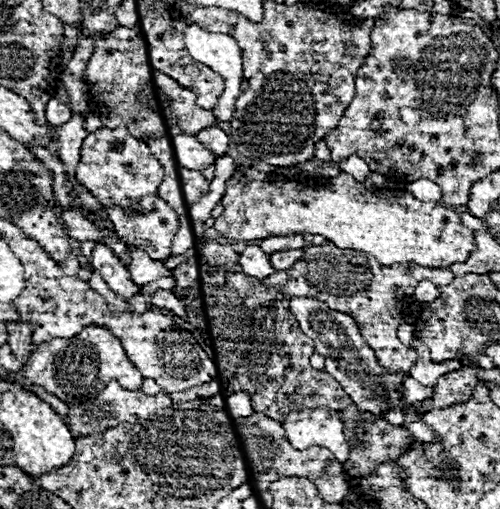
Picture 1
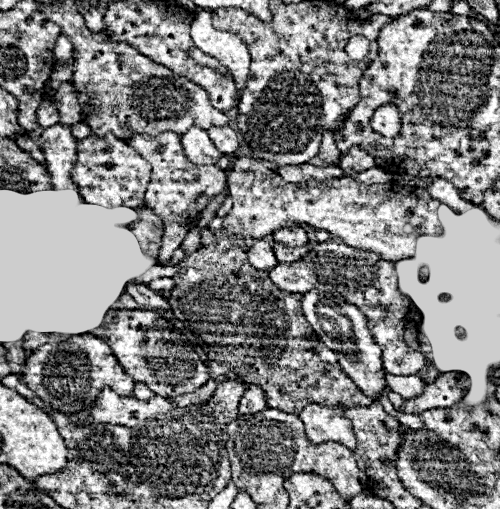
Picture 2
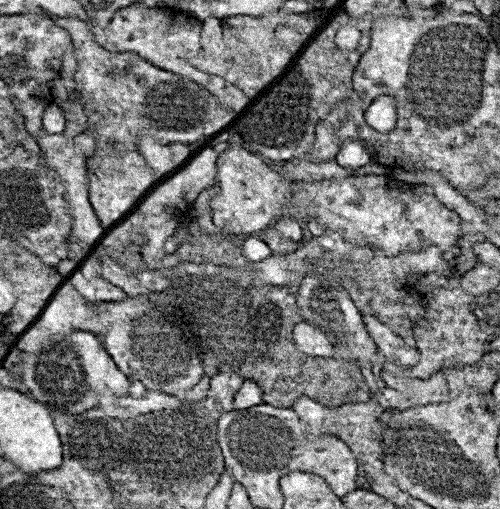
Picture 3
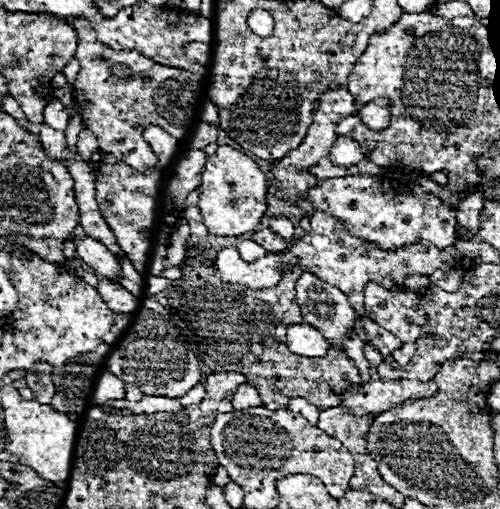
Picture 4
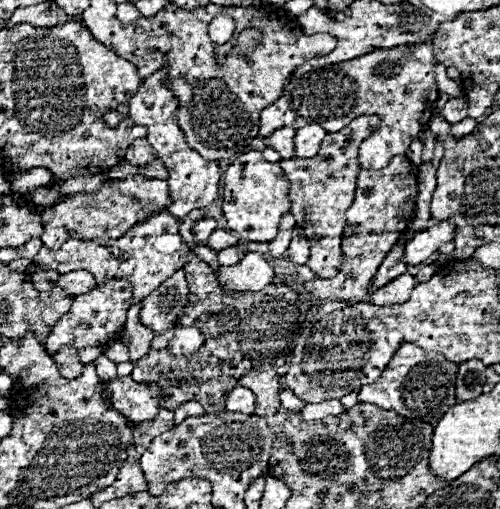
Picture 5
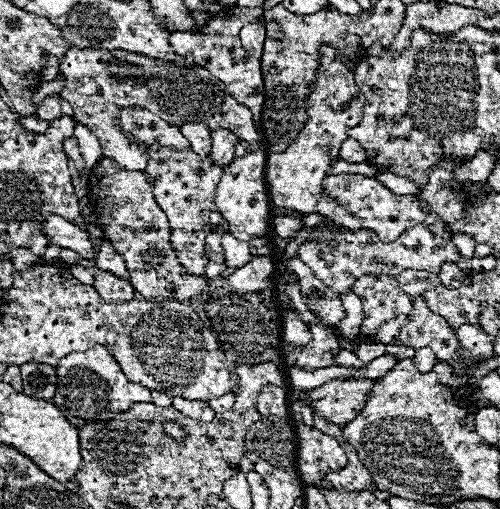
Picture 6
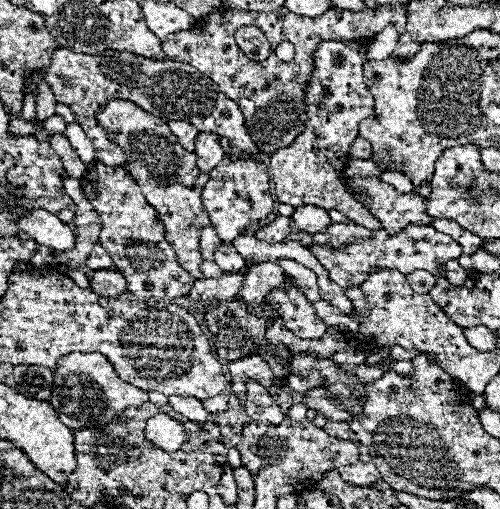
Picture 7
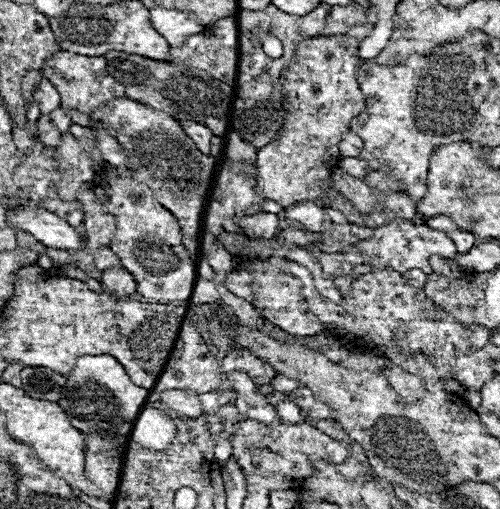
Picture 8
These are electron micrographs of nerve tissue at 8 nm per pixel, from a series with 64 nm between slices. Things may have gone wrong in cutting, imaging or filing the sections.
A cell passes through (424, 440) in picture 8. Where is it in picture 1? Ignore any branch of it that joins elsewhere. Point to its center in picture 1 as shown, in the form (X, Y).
(473, 474)

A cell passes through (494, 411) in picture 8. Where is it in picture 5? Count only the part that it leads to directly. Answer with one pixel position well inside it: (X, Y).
(0, 385)

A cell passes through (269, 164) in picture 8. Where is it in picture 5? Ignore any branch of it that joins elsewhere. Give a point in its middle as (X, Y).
(193, 183)

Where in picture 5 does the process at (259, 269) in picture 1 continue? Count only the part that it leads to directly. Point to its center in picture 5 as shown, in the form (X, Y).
(231, 256)

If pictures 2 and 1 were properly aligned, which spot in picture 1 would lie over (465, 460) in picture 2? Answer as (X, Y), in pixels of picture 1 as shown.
(463, 461)

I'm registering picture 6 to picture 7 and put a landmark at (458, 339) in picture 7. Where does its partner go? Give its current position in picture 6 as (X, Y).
(454, 339)

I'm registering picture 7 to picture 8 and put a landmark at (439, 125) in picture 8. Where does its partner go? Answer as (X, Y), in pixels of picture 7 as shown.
(446, 127)

